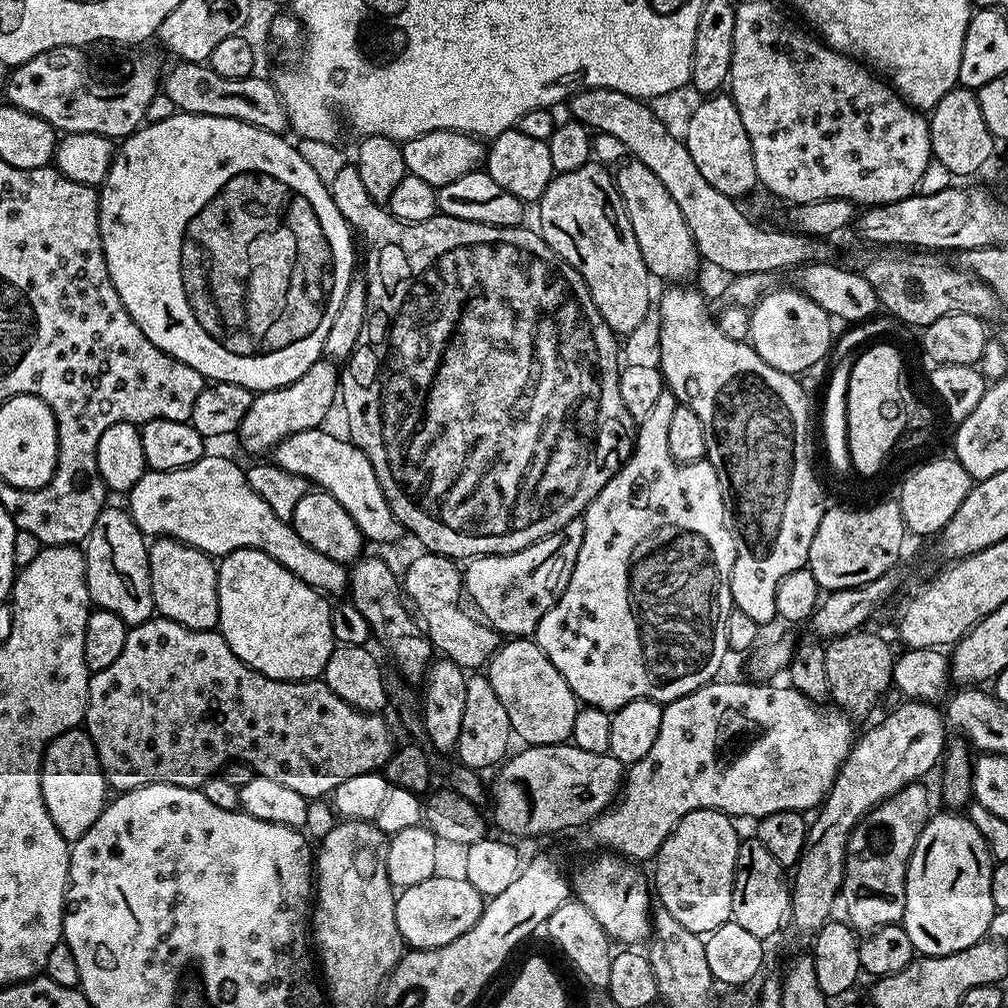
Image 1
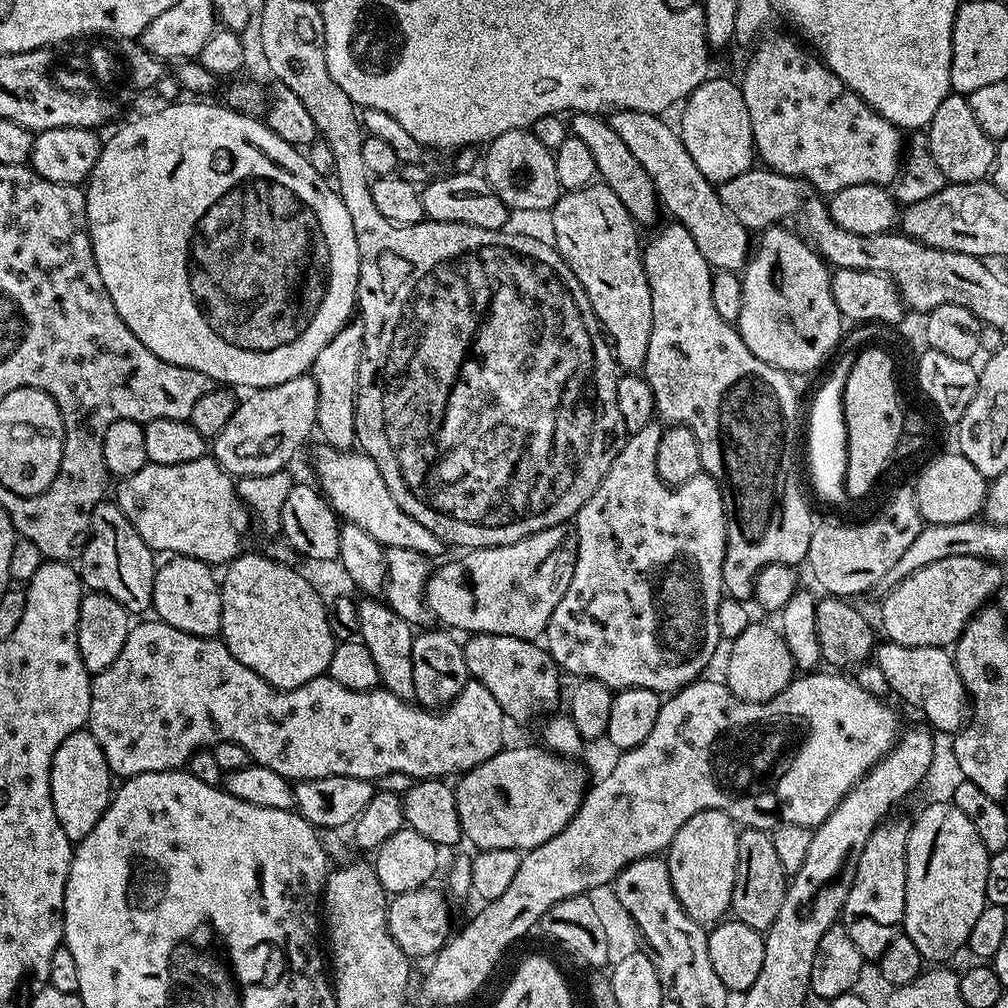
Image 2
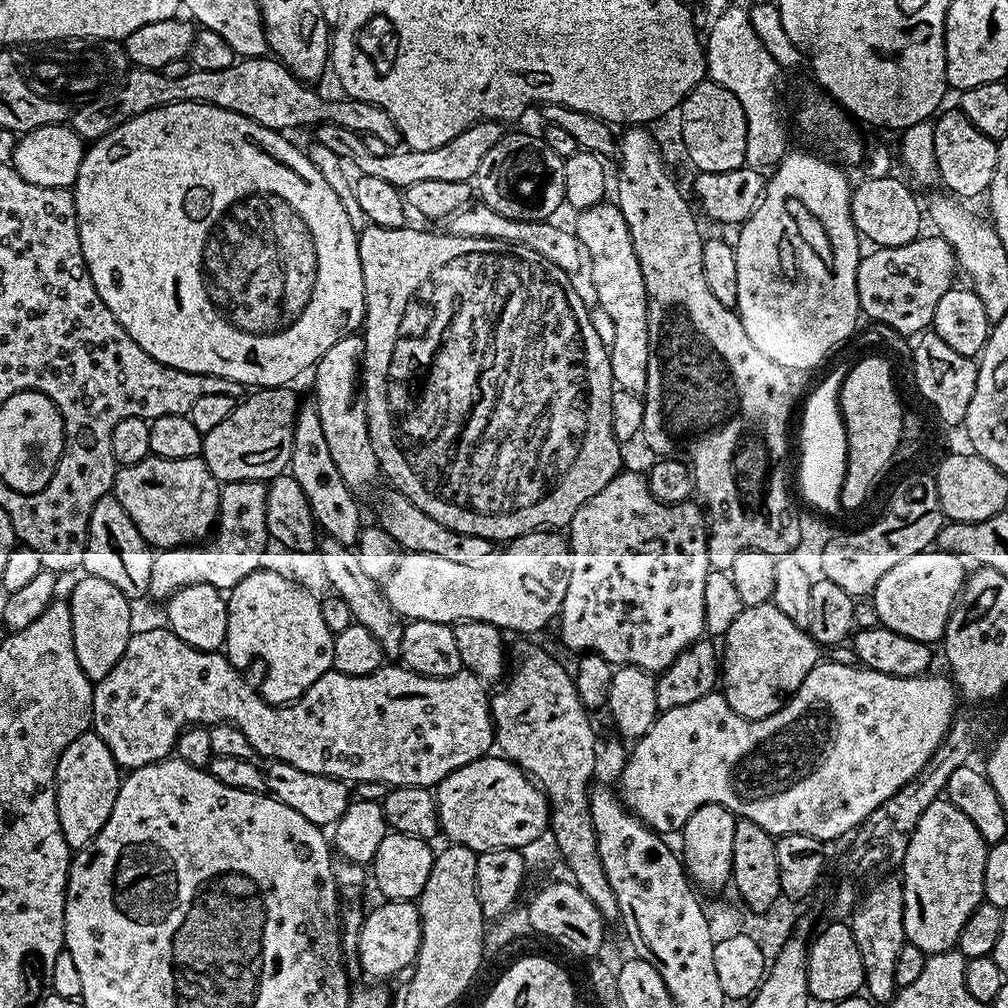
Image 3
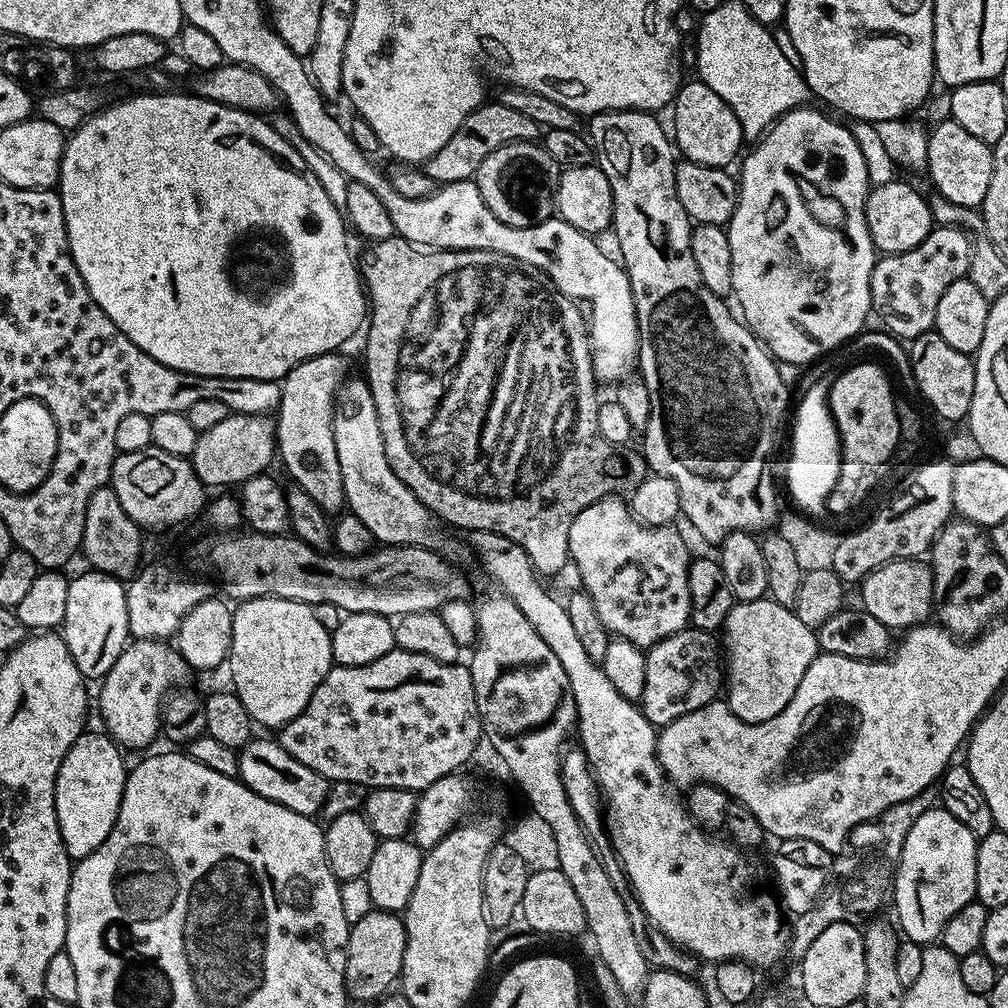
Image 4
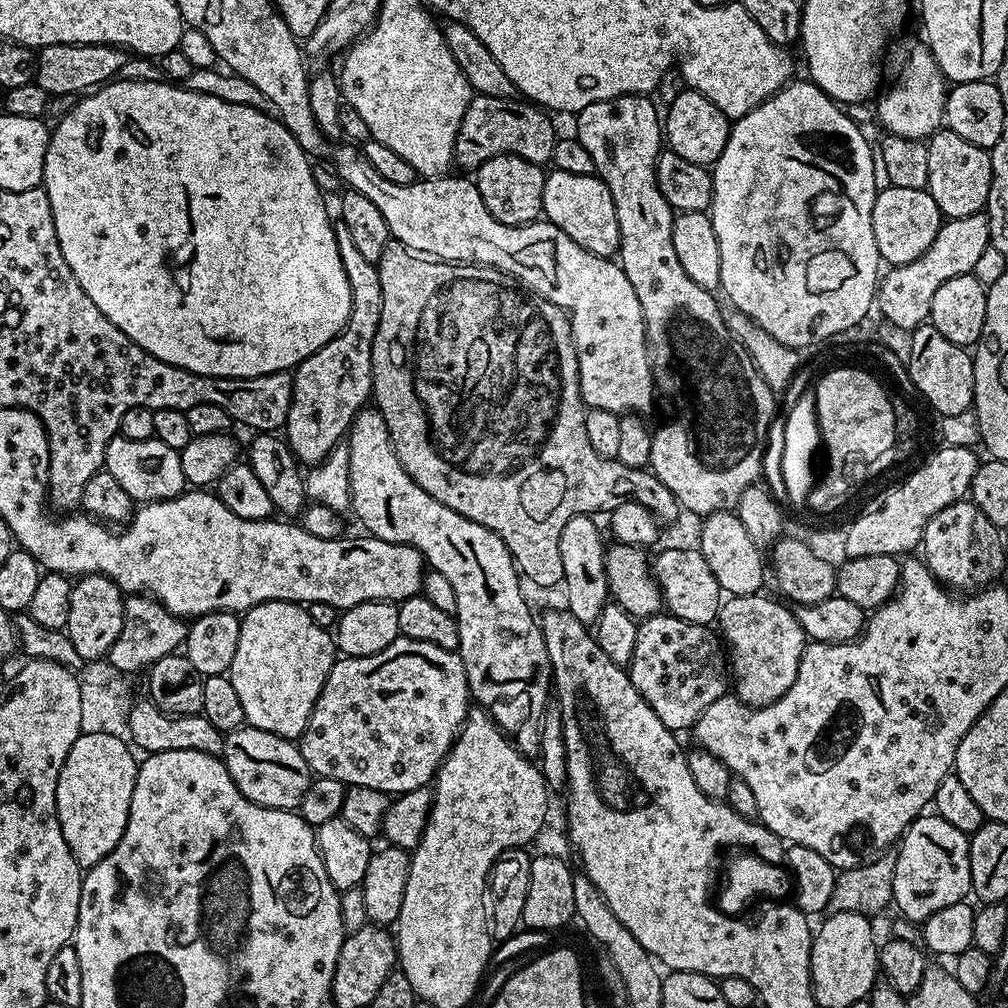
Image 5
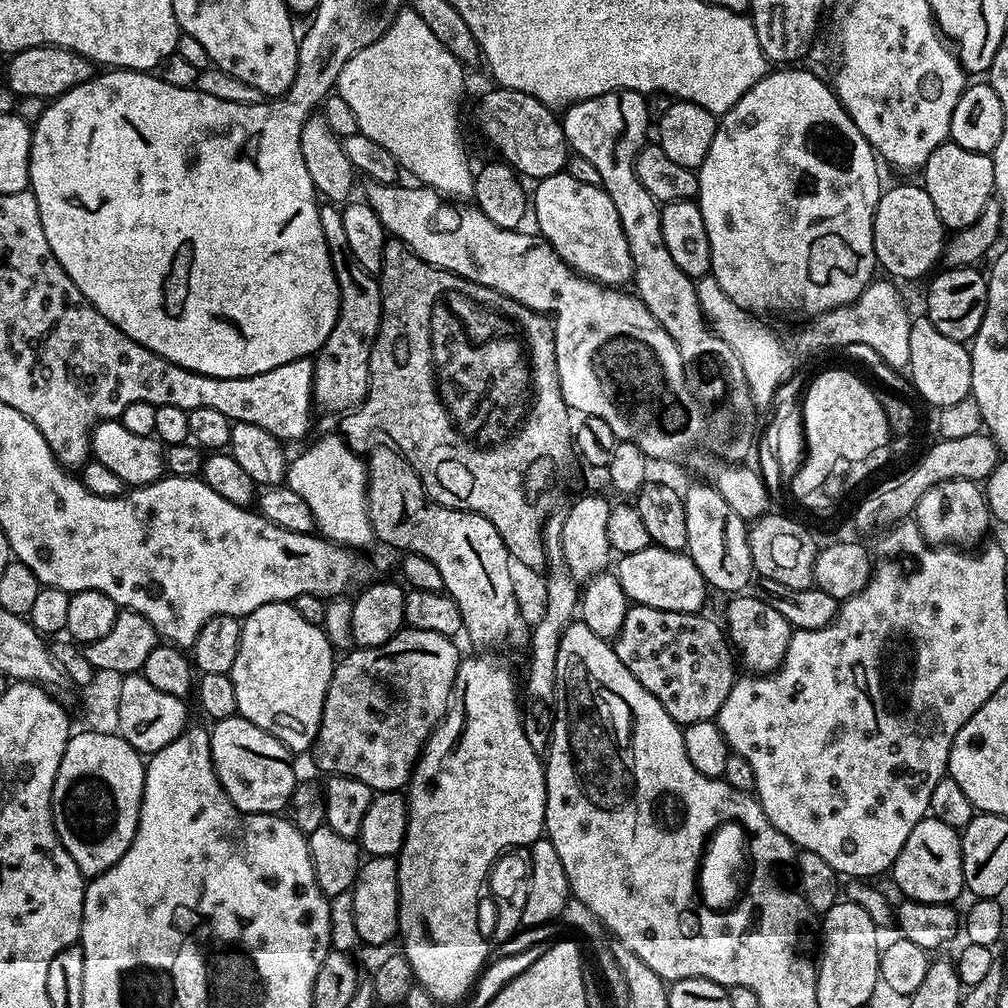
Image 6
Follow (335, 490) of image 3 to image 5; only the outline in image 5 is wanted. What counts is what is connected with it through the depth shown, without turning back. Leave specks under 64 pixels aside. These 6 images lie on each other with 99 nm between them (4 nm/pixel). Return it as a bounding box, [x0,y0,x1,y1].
[286,219,382,466]

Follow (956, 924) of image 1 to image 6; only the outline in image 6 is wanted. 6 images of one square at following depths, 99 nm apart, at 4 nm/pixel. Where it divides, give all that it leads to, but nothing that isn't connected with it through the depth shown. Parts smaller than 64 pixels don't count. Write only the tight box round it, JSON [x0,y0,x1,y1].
[890,818,965,904]

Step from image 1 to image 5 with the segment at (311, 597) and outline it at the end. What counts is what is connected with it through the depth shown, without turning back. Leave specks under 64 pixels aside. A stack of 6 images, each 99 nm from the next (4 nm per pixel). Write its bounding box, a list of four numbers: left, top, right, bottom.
[230,600,338,742]

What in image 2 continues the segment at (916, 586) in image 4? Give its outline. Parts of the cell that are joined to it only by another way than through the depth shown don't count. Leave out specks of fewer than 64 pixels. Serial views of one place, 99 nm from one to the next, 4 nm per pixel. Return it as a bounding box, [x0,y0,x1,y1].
[880,556,1005,648]

